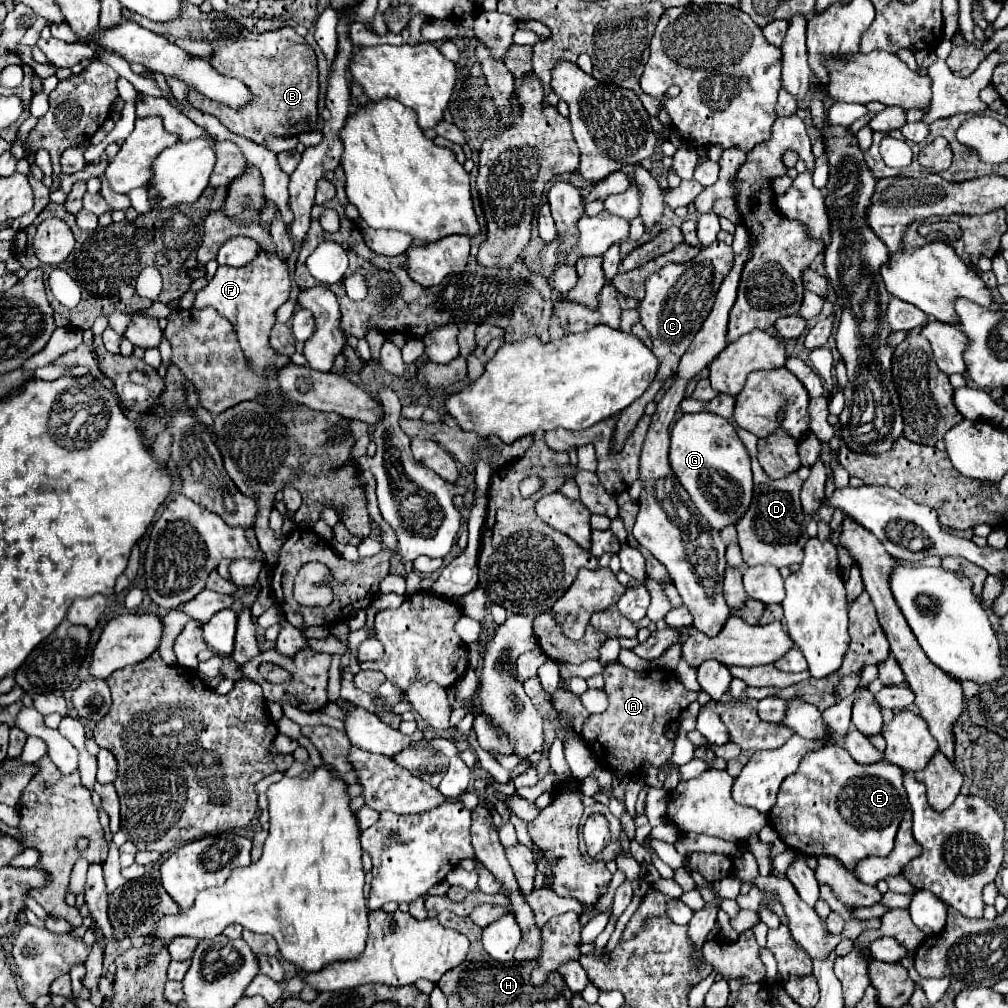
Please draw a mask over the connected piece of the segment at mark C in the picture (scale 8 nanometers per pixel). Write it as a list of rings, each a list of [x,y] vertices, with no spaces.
[[[714,241],[712,245],[702,249],[700,255],[696,255],[692,261],[680,263],[680,265],[668,263],[666,267],[662,267],[662,271],[658,271],[646,279],[646,283],[648,283],[646,297],[644,297],[638,311],[642,315],[642,325],[646,327],[646,331],[652,337],[652,353],[658,359],[658,373],[656,373],[654,381],[650,383],[648,391],[620,413],[616,429],[614,429],[614,439],[612,439],[614,453],[622,451],[628,435],[634,431],[636,423],[640,421],[640,417],[644,413],[644,407],[662,389],[664,381],[676,373],[680,357],[684,355],[684,351],[692,343],[702,319],[706,319],[706,315],[710,313],[710,307],[714,303],[714,295],[716,295],[722,279],[730,273],[732,259],[734,259],[732,247],[726,243]]]

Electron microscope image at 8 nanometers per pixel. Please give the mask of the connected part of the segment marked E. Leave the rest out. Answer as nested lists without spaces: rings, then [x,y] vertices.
[[[838,745],[822,747],[818,751],[810,751],[802,757],[800,767],[794,775],[788,775],[778,793],[778,801],[774,805],[774,813],[770,811],[770,823],[778,831],[780,839],[794,851],[820,857],[830,855],[840,859],[848,869],[852,869],[858,861],[872,855],[888,855],[894,847],[894,837],[902,815],[906,811],[908,799],[906,789],[902,785],[902,769],[892,763],[874,763],[874,765],[860,765],[856,763],[846,749]]]

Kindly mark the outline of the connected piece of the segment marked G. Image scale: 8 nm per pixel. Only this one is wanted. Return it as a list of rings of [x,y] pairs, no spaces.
[[[694,413],[694,415],[682,415],[672,429],[672,445],[670,445],[670,465],[684,485],[684,489],[694,499],[694,505],[698,507],[700,515],[710,523],[710,527],[724,529],[726,525],[736,523],[746,507],[752,501],[752,471],[750,471],[750,459],[746,453],[746,447],[742,445],[734,425],[714,413]]]

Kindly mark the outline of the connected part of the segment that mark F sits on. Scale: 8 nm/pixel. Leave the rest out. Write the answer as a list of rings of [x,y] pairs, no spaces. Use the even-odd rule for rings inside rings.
[[[264,249],[258,251],[256,259],[252,263],[246,263],[244,267],[218,267],[216,275],[208,281],[204,289],[196,293],[194,309],[204,309],[204,307],[214,307],[222,317],[226,317],[240,339],[240,349],[244,351],[244,357],[248,359],[252,371],[256,375],[266,375],[270,381],[270,387],[266,389],[264,395],[260,395],[262,403],[272,405],[272,407],[282,407],[284,399],[280,395],[278,383],[276,383],[276,373],[290,363],[286,355],[280,355],[270,347],[270,329],[276,323],[276,309],[286,303],[290,297],[290,275],[288,275],[288,265],[286,259],[280,259],[276,253],[270,257],[266,255]]]

